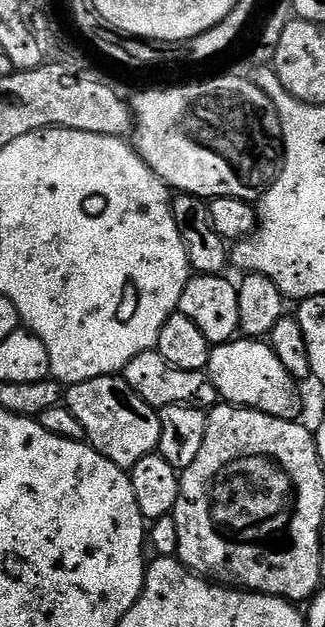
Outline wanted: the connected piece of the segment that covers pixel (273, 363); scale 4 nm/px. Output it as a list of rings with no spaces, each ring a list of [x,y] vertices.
[[[240,337],[215,344],[210,350],[205,372],[223,402],[237,407],[253,407],[278,420],[299,422],[303,418],[304,399],[299,382],[292,378],[275,351],[263,340]]]

